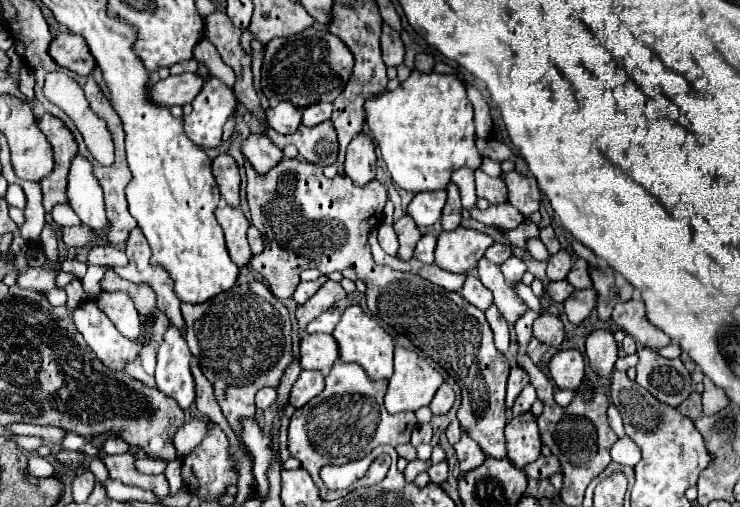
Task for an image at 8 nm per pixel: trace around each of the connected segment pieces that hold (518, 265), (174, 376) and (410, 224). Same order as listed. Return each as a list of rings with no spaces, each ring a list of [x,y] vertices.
[[[511,256],[511,258],[507,258],[507,260],[501,264],[501,272],[503,272],[503,276],[505,276],[507,282],[519,282],[519,280],[523,278],[525,270],[527,270],[527,268],[525,268],[523,260],[517,258],[517,256]]]
[[[173,326],[165,332],[165,340],[157,352],[157,370],[155,382],[157,388],[175,398],[179,406],[185,410],[195,402],[195,380],[191,374],[191,358],[189,346],[181,332]]]
[[[405,214],[401,220],[397,220],[393,224],[393,228],[395,228],[397,236],[399,236],[399,254],[397,254],[397,258],[401,258],[401,260],[413,258],[415,244],[421,238],[421,232],[419,232],[417,224],[413,222],[413,218],[409,214]]]

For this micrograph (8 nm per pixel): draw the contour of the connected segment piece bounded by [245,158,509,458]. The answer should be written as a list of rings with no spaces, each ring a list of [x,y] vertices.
[[[283,158],[277,168],[267,172],[265,176],[257,176],[249,164],[247,166],[247,202],[251,206],[251,224],[261,232],[265,250],[259,256],[253,256],[249,266],[257,270],[269,290],[279,298],[287,300],[293,296],[293,290],[299,284],[299,274],[307,268],[319,268],[323,274],[333,270],[343,272],[345,268],[353,268],[357,276],[367,284],[367,308],[369,312],[391,326],[397,334],[407,336],[417,348],[421,348],[431,360],[447,370],[447,374],[459,384],[463,394],[463,404],[457,412],[457,420],[461,428],[481,446],[485,456],[489,458],[507,458],[505,450],[505,436],[503,428],[507,424],[507,408],[505,408],[505,384],[509,374],[509,360],[501,356],[493,348],[493,334],[485,320],[485,314],[471,306],[461,294],[445,292],[441,286],[431,284],[429,280],[411,274],[411,272],[397,272],[389,266],[377,264],[371,256],[369,246],[369,232],[383,222],[383,208],[387,202],[387,190],[379,180],[367,182],[363,188],[355,186],[349,176],[337,174],[335,178],[325,178],[323,170],[307,164],[303,158]]]

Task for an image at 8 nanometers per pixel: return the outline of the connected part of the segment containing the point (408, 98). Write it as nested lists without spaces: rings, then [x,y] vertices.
[[[417,70],[393,92],[383,92],[365,104],[367,124],[381,148],[387,170],[397,186],[409,192],[445,190],[457,168],[477,170],[481,154],[475,148],[473,106],[455,74],[421,74]]]

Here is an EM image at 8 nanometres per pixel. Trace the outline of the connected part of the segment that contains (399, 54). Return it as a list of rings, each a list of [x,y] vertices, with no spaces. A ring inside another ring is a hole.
[[[383,24],[381,54],[383,54],[383,62],[385,62],[387,66],[395,66],[395,68],[397,68],[397,66],[403,64],[403,60],[405,60],[403,42],[401,42],[399,34],[397,34],[391,26],[387,26],[387,24]]]

